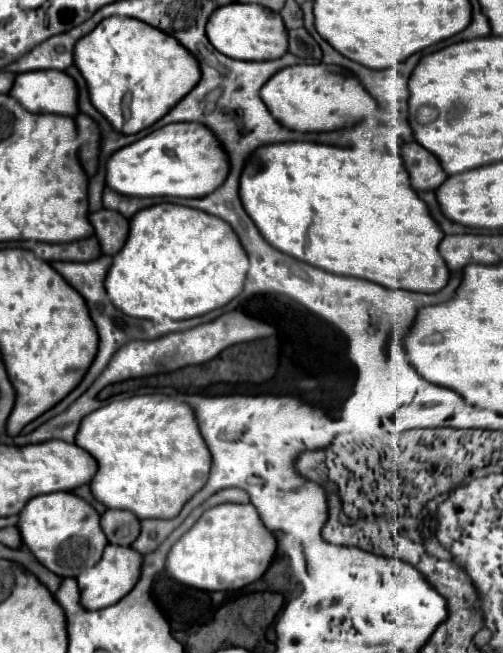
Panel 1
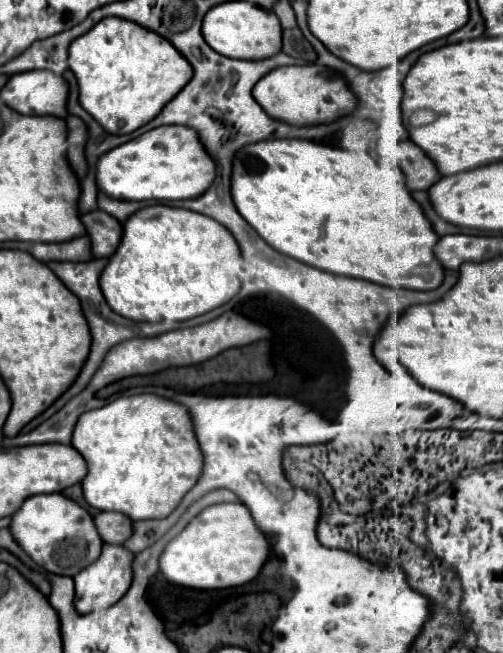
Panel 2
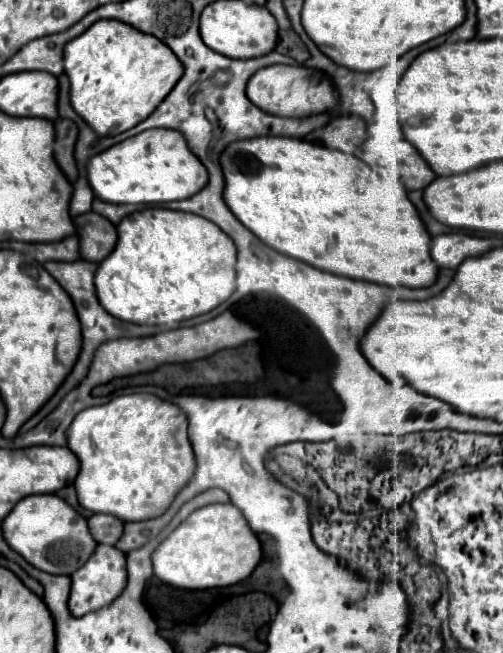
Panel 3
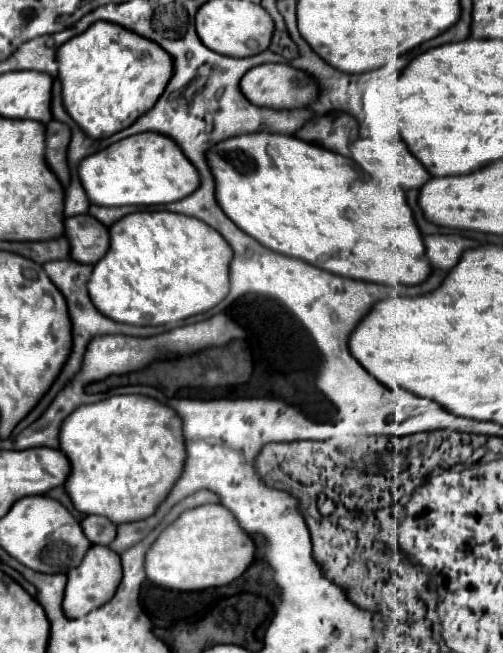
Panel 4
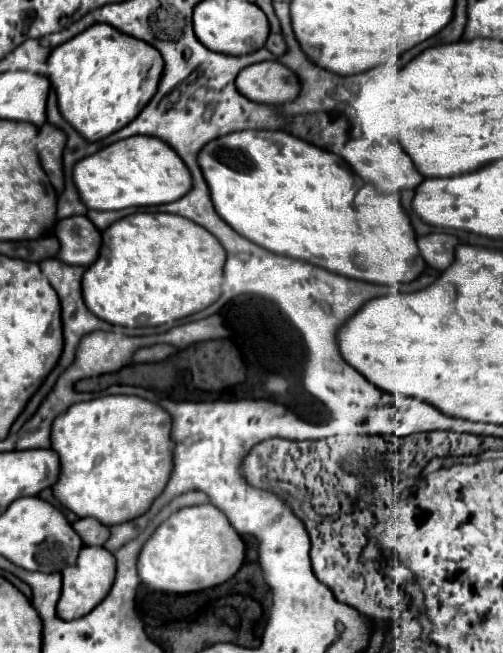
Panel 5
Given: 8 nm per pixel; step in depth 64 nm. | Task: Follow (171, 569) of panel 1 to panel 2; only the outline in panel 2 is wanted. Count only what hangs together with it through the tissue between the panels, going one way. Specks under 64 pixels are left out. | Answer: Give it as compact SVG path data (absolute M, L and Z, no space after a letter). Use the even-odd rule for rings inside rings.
M240 502L204 508L188 526L174 536L160 554L160 572L172 584L196 590L220 590L250 582L268 556L264 534L252 524L252 516Z

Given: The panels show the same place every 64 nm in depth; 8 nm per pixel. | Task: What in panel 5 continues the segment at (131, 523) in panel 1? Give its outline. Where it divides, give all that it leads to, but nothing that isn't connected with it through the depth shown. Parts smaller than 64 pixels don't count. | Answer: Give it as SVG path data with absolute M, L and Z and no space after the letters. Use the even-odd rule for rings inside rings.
M82 518L72 524L74 532L80 536L84 546L102 546L108 540L108 526L92 518Z

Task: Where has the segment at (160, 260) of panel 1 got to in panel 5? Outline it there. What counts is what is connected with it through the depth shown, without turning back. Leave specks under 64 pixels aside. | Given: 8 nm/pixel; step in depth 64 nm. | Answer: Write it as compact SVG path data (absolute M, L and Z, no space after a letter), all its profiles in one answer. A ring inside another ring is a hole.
M138 212L102 232L100 254L82 276L88 310L114 326L160 326L208 308L222 288L226 252L198 224L176 214Z

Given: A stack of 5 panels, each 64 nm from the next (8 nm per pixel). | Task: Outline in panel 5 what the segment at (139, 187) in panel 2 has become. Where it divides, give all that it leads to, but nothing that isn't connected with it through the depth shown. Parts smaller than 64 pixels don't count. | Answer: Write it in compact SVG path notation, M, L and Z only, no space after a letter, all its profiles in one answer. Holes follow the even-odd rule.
M134 136L114 142L74 166L74 184L88 210L108 212L130 206L158 206L178 200L192 188L192 178L180 156L152 136Z

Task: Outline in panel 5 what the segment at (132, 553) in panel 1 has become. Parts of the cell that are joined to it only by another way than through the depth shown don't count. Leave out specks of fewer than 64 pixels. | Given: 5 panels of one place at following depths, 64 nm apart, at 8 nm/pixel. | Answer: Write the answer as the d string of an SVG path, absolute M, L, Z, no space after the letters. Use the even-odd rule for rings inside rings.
M84 546L76 558L76 562L62 570L62 594L56 606L56 614L62 620L76 620L88 614L94 606L104 600L108 588L112 586L116 574L116 560L114 556L102 546Z

